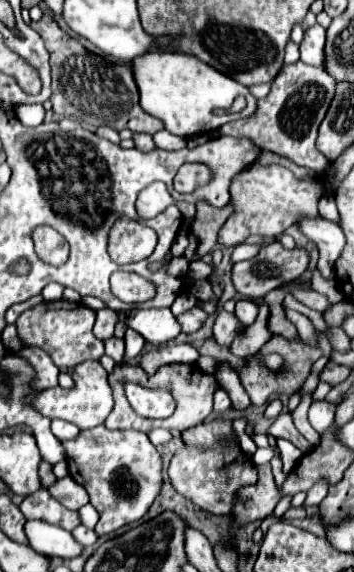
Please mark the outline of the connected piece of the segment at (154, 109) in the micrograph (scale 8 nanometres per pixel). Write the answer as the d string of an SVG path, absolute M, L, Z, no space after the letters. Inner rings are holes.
M147 52L147 54L135 56L131 62L131 68L133 68L135 82L139 86L141 108L149 112L151 116L157 116L165 124L165 130L181 138L191 138L201 132L211 132L237 118L247 118L249 114L253 114L257 106L255 104L257 100L251 96L251 92L245 86L241 86L233 78L227 78L225 74L217 72L213 66L201 62L199 58L191 54ZM239 94L245 96L247 100L247 106L241 112L223 114L223 116L213 114L213 108L227 110L233 104L233 98Z

